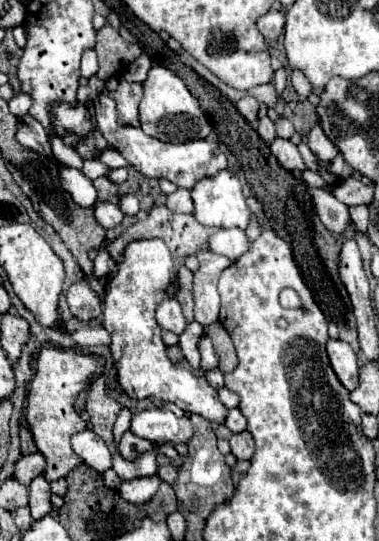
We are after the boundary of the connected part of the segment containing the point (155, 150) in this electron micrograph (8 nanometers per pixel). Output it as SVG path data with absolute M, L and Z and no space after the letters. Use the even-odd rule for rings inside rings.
M101 94L101 96L95 98L93 104L95 104L95 112L97 112L97 128L101 130L107 144L111 148L115 148L137 172L141 172L145 176L167 178L173 184L191 190L195 186L197 178L213 176L213 174L227 168L227 158L221 152L217 142L193 140L193 142L185 142L185 144L165 144L165 142L159 142L157 138L147 136L141 128L121 124L117 120L117 106L115 106L113 98Z

